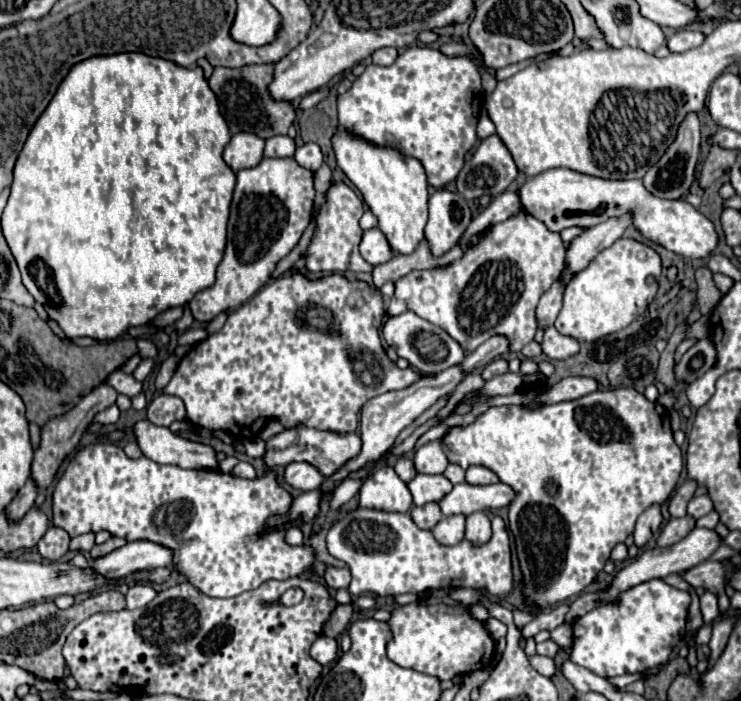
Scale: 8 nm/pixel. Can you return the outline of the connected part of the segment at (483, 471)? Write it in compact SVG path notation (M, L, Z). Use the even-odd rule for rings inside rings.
M470 466L466 470L466 482L468 484L496 484L498 476L484 466Z

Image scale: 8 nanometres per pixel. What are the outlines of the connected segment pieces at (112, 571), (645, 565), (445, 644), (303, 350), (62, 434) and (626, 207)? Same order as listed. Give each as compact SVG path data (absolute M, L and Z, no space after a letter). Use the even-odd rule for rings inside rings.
M148 540L126 542L122 548L116 548L116 552L100 556L100 560L90 560L90 568L108 580L120 580L134 572L154 568L168 568L170 564L172 550Z
M694 528L688 536L684 536L684 540L676 542L676 544L670 546L670 548L652 548L652 550L646 550L646 552L644 552L640 558L636 558L630 566L626 566L624 570L618 572L618 576L614 578L614 582L610 584L610 588L608 588L606 592L580 594L580 596L570 604L570 612L566 614L566 622L572 624L574 618L584 616L584 614L590 612L592 608L596 608L596 606L600 606L600 604L606 604L606 602L614 602L614 598L616 598L620 592L632 588L632 586L636 586L636 584L640 584L640 582L646 582L646 580L650 580L650 578L664 578L664 576L668 576L668 574L682 574L684 570L698 566L698 564L704 562L720 544L722 544L722 538L716 534L716 530L710 530L710 528Z
M414 602L392 612L390 628L394 638L388 642L388 658L402 668L452 680L458 674L470 674L486 668L494 656L494 640L484 624L470 616L470 612L456 604L444 602Z
M288 272L282 274L280 278L268 282L256 296L252 296L252 300L244 302L238 310L232 310L228 314L228 320L224 324L224 328L212 336L208 336L206 340L198 342L178 364L172 380L166 384L164 394L172 394L182 398L184 406L186 406L186 416L188 420L196 426L196 428L208 428L208 430L222 430L226 434L230 434L236 440L254 440L264 424L268 420L278 420L284 426L308 426L308 428L320 428L320 430L330 430L336 434L348 434L355 432L359 422L359 412L364 406L364 402L368 402L370 398L388 392L388 390L400 390L410 386L412 382L416 382L420 378L418 372L414 372L412 368L400 370L394 362L390 362L390 358L386 356L382 344L380 344L380 328L382 328L382 318L384 318L386 310L384 310L384 302L382 302L382 294L362 282L362 280L348 280L344 274L324 274L320 278L308 278L306 274L300 272Z
M100 384L88 396L84 396L76 404L76 408L70 408L68 412L64 412L64 416L56 416L56 420L48 420L48 424L44 424L44 428L40 428L40 446L34 450L32 474L30 474L30 478L34 480L34 484L36 484L38 490L44 490L44 488L48 488L54 482L60 464L78 446L78 442L80 442L82 434L86 432L88 424L92 422L94 414L100 412L100 410L106 410L108 406L112 406L116 402L116 396L118 396L118 392L112 386Z
M552 168L528 178L520 188L520 200L526 212L542 220L552 232L568 226L592 228L612 216L632 212L634 226L652 242L686 258L708 258L718 246L716 226L686 200L662 200L646 192L640 180L604 180L580 174L568 168Z

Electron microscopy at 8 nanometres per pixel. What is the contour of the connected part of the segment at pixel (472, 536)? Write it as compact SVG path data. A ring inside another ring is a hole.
M474 512L466 518L466 540L480 546L492 538L490 518L484 512Z

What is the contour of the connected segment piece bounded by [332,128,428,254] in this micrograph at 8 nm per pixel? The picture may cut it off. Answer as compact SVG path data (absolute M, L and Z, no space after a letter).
M338 130L332 138L338 166L360 190L364 202L378 220L378 228L386 236L394 254L412 254L424 240L428 220L428 182L422 164L416 158L404 156L394 148L372 146L346 130Z

